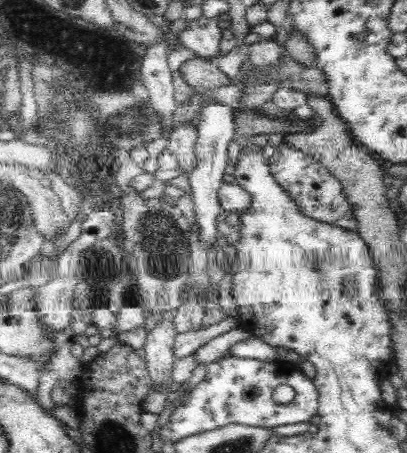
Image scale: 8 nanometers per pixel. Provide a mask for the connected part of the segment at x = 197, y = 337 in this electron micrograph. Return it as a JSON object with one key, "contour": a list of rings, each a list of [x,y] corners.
{"contour":[[[224,314],[224,320],[222,322],[209,326],[206,329],[178,333],[174,339],[174,359],[177,361],[195,354],[209,340],[237,327],[236,318],[228,317],[227,314]]]}

